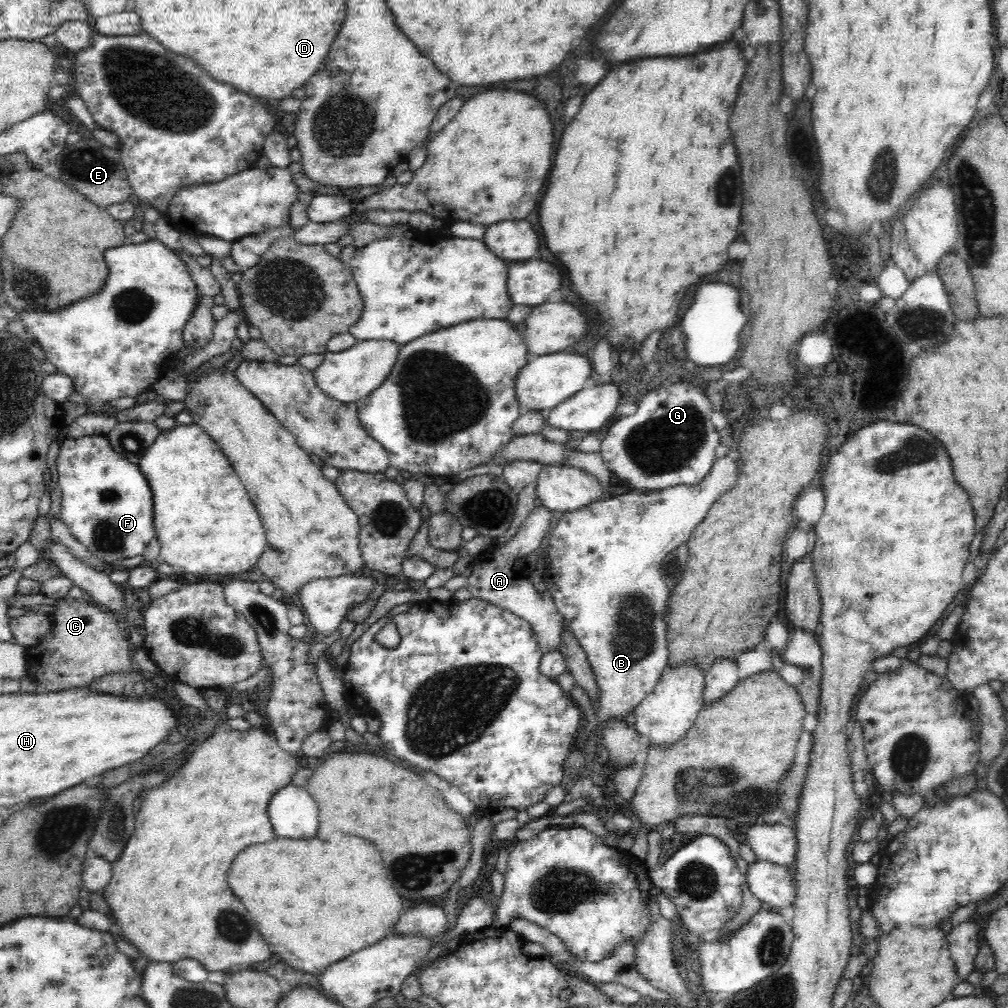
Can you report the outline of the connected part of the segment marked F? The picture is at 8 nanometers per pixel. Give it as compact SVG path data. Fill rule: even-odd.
M105 435L64 439L55 464L62 490L61 520L74 538L106 564L144 553L156 531L151 488L139 466L118 456Z

